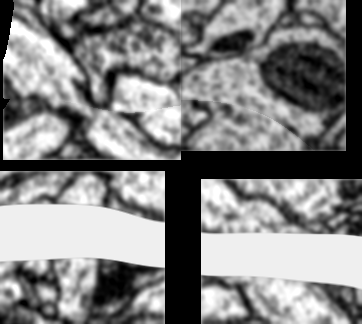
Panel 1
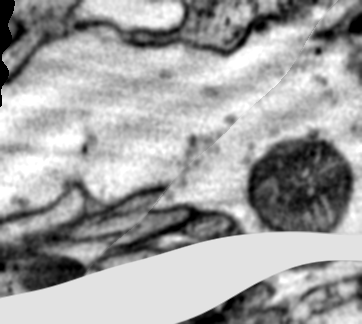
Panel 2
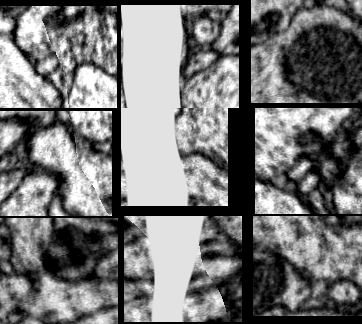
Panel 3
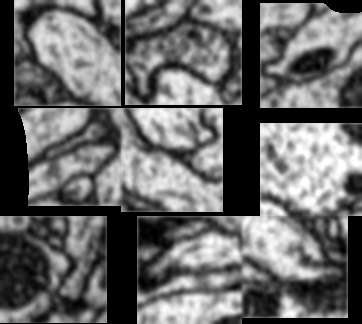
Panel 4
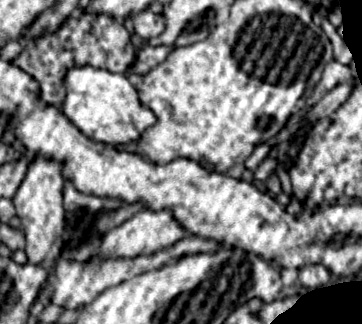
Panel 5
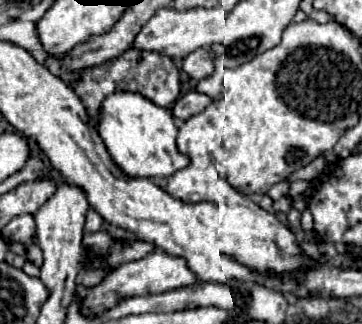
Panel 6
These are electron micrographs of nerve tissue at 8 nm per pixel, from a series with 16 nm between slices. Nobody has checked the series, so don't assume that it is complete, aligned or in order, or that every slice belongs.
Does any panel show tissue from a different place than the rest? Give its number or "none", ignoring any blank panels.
2

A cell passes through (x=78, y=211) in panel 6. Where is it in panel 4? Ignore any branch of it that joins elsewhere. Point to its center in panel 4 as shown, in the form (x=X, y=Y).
(x=118, y=187)

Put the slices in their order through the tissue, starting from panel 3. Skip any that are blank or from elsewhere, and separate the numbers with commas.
3, 5, 1, 4, 6

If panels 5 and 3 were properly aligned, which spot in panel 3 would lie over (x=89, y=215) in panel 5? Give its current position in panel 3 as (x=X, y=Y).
(x=81, y=235)

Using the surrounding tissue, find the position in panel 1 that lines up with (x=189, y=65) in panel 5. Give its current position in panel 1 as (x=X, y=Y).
(x=220, y=72)

